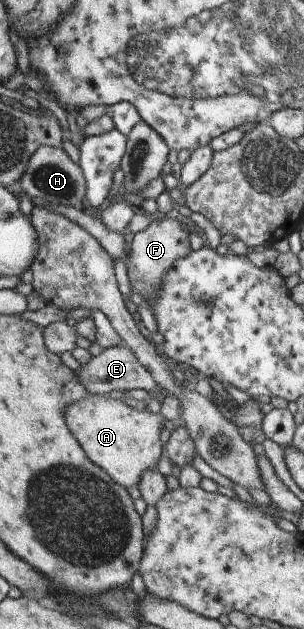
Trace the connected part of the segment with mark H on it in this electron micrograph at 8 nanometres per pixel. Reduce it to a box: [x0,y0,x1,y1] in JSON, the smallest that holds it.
[16,146,85,210]

